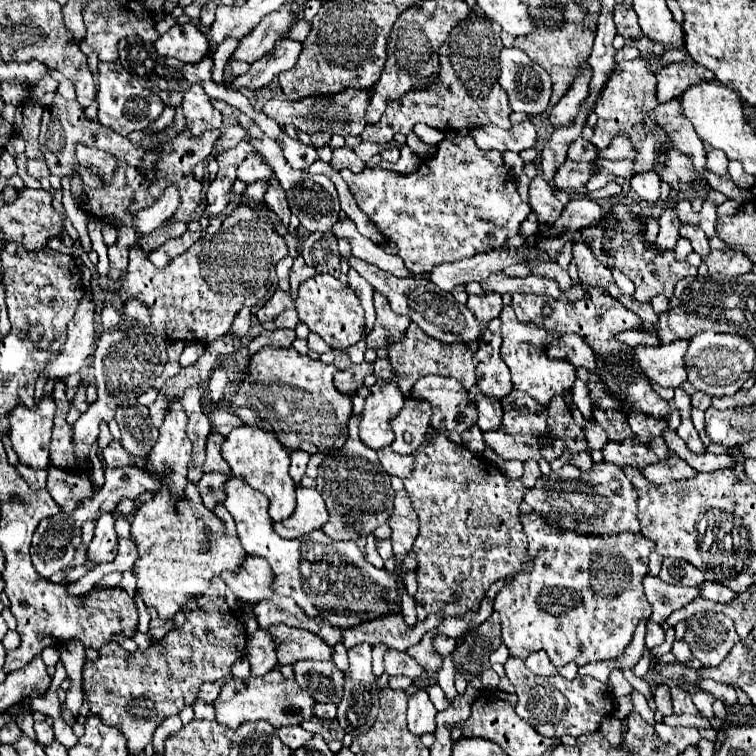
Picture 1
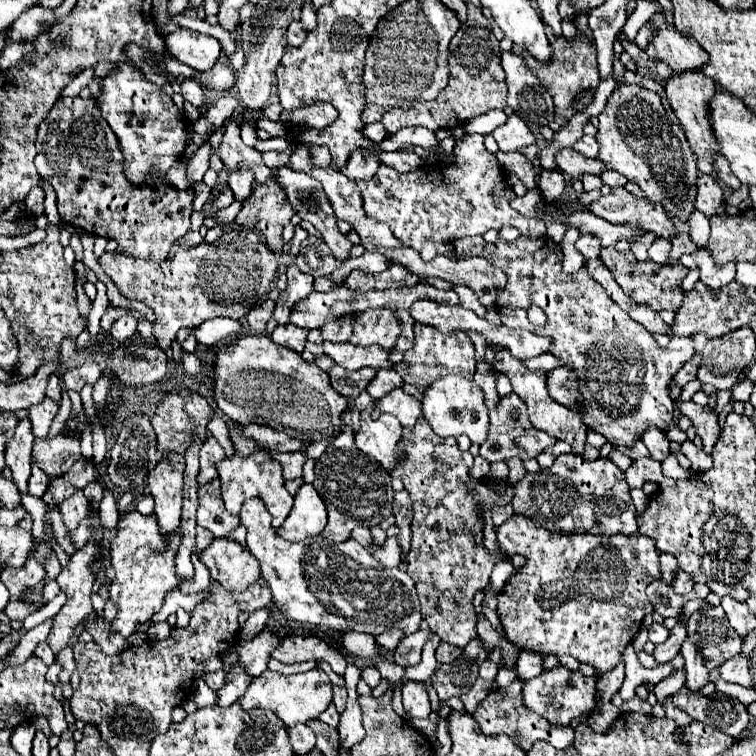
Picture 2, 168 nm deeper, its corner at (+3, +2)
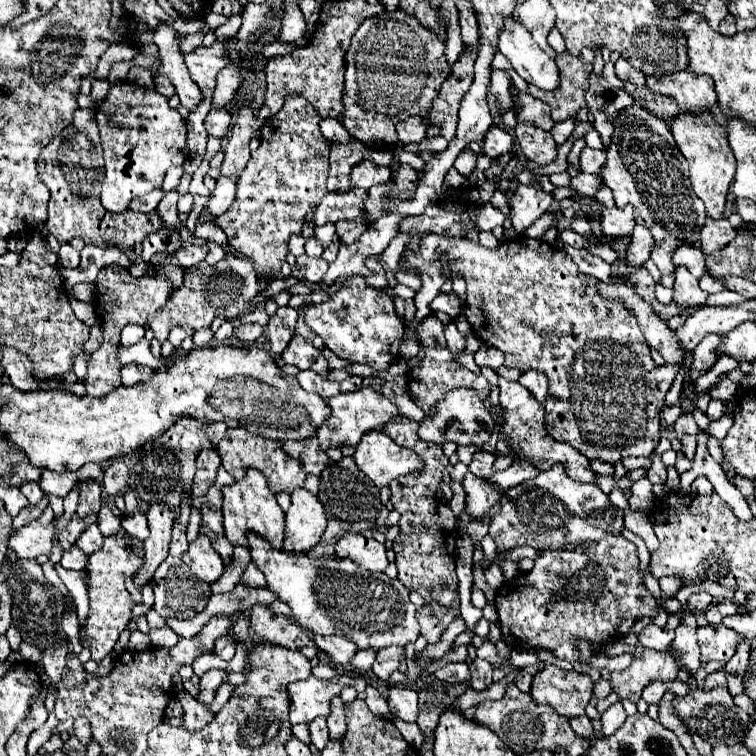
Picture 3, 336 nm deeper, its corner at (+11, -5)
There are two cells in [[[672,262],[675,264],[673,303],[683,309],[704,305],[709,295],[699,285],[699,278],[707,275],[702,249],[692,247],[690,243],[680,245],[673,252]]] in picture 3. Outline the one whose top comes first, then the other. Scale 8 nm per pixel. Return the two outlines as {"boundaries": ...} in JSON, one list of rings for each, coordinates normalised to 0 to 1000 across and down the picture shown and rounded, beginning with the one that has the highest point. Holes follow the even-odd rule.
{"boundaries":[[[[913,321],[899,324],[893,333],[890,333],[889,347],[893,353],[905,352],[910,358],[919,365],[927,368],[935,364],[933,354],[933,336],[925,327],[915,327]]],[[[905,352],[893,353],[890,381],[890,401],[898,402],[903,409],[931,403],[938,393],[935,386],[926,382],[925,369]]]]}

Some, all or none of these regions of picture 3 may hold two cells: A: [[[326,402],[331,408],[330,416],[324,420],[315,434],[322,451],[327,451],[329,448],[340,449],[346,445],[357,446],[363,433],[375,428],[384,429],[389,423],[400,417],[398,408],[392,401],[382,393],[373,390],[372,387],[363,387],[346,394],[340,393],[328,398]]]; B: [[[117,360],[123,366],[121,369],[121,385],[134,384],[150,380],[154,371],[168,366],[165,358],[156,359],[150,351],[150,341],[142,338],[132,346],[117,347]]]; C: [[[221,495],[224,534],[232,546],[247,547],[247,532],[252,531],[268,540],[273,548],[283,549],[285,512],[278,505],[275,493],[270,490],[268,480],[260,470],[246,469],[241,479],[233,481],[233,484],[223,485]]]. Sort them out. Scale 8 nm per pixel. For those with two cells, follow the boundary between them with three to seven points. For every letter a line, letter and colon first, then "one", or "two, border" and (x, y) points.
A: one
B: two, border (123, 366), (134, 362), (147, 365), (155, 370)
C: one

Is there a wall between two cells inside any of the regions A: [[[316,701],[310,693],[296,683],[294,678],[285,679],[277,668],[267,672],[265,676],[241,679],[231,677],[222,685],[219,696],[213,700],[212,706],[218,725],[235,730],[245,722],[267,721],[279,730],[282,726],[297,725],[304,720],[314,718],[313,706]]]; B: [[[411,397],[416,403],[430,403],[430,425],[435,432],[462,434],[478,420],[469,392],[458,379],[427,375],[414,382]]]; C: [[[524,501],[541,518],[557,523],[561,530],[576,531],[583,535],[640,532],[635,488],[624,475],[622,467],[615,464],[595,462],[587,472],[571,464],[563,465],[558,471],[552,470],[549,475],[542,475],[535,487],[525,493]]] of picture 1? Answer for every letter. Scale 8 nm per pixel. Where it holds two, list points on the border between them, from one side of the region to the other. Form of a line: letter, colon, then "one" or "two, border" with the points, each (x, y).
A: one
B: one
C: one

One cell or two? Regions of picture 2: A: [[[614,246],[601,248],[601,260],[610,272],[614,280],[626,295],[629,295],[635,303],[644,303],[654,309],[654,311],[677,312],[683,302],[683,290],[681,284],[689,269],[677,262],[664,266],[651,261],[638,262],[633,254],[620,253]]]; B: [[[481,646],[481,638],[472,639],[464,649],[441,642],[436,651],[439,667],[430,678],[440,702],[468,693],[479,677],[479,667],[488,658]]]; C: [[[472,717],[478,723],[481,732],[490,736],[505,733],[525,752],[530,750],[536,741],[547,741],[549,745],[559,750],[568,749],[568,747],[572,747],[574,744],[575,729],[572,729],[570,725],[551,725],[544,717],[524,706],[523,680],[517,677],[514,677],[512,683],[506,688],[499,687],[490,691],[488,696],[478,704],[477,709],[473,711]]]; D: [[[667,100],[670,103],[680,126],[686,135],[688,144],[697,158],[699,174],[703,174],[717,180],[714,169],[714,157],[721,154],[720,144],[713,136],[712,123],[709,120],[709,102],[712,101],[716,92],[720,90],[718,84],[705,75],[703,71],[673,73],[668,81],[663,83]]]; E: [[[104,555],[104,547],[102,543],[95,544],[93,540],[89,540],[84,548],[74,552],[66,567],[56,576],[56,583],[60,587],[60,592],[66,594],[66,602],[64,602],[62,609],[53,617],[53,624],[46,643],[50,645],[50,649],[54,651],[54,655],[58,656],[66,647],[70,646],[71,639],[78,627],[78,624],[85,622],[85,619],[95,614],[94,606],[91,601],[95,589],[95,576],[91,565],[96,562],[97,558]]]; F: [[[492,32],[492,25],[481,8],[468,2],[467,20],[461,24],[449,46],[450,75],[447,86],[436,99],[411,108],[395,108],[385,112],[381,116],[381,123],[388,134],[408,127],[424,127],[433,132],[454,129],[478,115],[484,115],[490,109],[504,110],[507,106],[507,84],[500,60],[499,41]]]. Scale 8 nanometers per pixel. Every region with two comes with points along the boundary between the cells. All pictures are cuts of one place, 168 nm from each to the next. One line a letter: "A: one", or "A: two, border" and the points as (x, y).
A: one
B: two, border (463, 649), (453, 661), (439, 664)
C: one
D: one
E: one
F: one

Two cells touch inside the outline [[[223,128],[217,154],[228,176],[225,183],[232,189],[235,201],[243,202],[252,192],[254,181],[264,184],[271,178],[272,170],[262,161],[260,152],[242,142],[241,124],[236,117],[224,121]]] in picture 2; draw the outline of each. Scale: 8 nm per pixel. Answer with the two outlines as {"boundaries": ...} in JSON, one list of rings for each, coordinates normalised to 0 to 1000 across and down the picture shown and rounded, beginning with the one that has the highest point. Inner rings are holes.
{"boundaries":[[[[312,155],[296,160],[296,177],[287,204],[295,213],[296,226],[331,224],[340,243],[349,243],[358,235],[360,225],[347,213],[347,204],[335,193],[324,192],[319,183],[319,164]]],[[[312,224],[298,229],[302,237],[298,242],[307,250],[311,266],[321,267],[331,254],[333,254],[333,243],[336,243],[336,228],[331,224]]]]}

